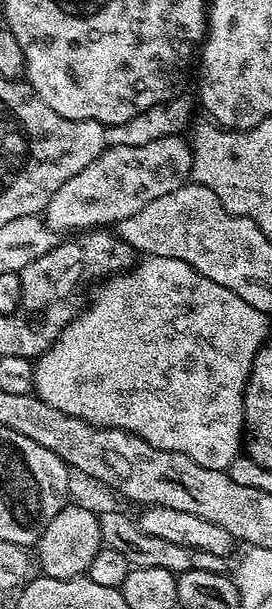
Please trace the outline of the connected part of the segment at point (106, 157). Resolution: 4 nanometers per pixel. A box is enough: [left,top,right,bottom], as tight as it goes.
[44,135,194,234]

